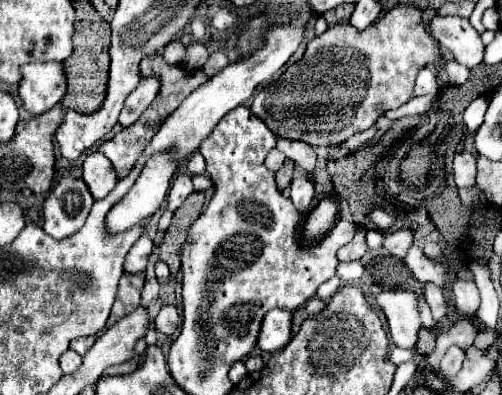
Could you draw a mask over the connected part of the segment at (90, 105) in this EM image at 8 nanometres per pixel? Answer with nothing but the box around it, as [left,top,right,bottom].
[62,34,110,114]

